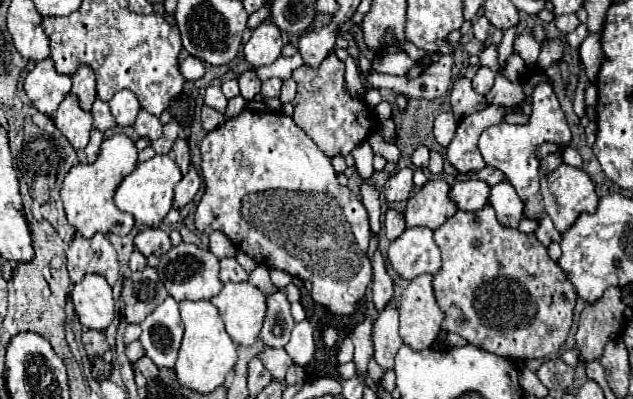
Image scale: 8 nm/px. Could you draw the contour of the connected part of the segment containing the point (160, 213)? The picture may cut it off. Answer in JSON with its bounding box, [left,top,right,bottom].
[114,154,182,228]

